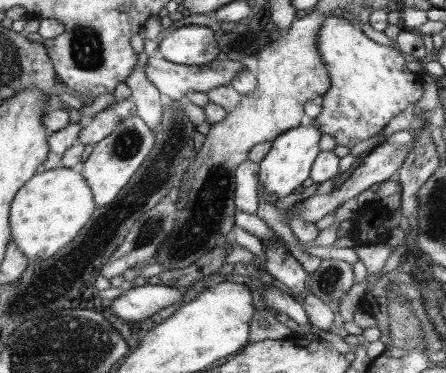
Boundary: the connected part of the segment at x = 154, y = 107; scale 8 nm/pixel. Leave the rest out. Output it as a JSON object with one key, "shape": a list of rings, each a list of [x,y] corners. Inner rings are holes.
{"shape":[[[144,52],[138,54],[142,54],[142,57],[140,57],[137,67],[134,67],[134,71],[130,73],[130,77],[126,79],[125,83],[132,90],[129,98],[136,105],[136,116],[145,120],[150,129],[154,131],[162,121],[164,97],[158,87],[144,73],[144,64],[148,62],[148,55]]]}

